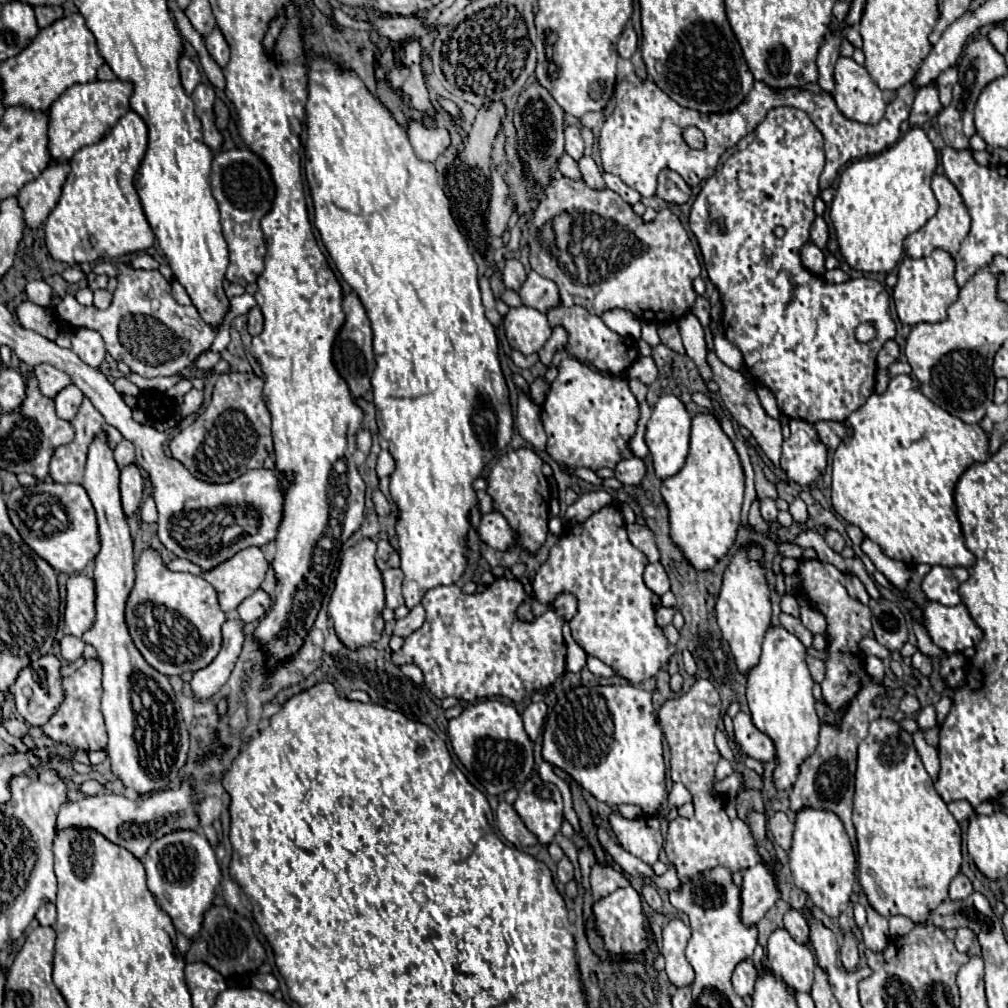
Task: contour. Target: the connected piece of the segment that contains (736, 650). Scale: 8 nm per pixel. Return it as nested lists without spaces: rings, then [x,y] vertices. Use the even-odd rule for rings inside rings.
[[[745,546],[733,556],[729,568],[725,570],[723,586],[715,606],[721,634],[729,642],[737,670],[743,676],[751,672],[751,666],[757,666],[763,636],[771,626],[771,600],[769,600],[769,586],[765,580],[765,572],[759,564],[761,554],[763,552],[759,546],[753,546],[753,548]]]

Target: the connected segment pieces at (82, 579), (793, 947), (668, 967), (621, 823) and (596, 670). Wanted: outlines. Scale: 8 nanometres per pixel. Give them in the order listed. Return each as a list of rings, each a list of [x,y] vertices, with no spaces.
[[[73,574],[67,580],[65,602],[65,634],[81,636],[95,620],[95,584],[83,574]]]
[[[775,930],[771,934],[767,960],[789,988],[795,992],[811,992],[815,956],[809,946],[795,942],[787,930]]]
[[[677,918],[663,928],[661,954],[665,958],[665,972],[669,976],[669,982],[677,988],[689,986],[695,978],[695,972],[685,958],[685,948],[689,938],[691,938],[691,928]]]
[[[617,812],[611,814],[609,818],[611,828],[615,832],[617,842],[631,852],[633,856],[641,858],[647,864],[655,864],[659,850],[663,846],[663,836],[661,836],[661,828],[659,828],[659,820],[653,816],[651,818],[651,826],[647,826],[647,818],[635,818],[635,820],[627,820],[623,816],[619,816]]]
[[[587,656],[587,670],[591,670],[595,676],[605,676],[605,678],[613,676],[613,670],[595,656]]]

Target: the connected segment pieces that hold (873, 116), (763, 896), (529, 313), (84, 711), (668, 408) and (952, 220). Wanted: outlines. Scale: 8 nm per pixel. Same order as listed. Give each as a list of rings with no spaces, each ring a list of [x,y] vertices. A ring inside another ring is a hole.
[[[839,56],[835,64],[833,98],[847,118],[861,124],[877,124],[883,118],[887,106],[883,92],[871,80],[865,66],[845,56]]]
[[[757,864],[749,868],[741,882],[741,912],[739,916],[747,926],[757,926],[771,906],[781,898],[775,884],[775,876],[769,864]]]
[[[529,306],[509,308],[509,312],[503,318],[503,326],[509,344],[523,354],[539,352],[551,336],[547,316]]]
[[[87,658],[81,668],[77,668],[71,676],[63,678],[63,702],[59,704],[59,710],[47,720],[43,726],[43,732],[53,738],[55,742],[69,744],[83,752],[93,750],[105,750],[107,746],[107,732],[103,724],[103,714],[99,710],[101,702],[101,662],[99,658]]]
[[[671,394],[661,396],[653,408],[653,414],[647,422],[647,432],[645,432],[645,442],[659,480],[669,478],[683,468],[685,458],[689,454],[689,432],[691,432],[691,416],[687,414],[683,402]]]
[[[935,174],[933,176],[933,182],[931,182],[931,188],[939,200],[939,210],[937,214],[921,228],[917,230],[915,234],[911,234],[907,240],[905,240],[905,248],[907,248],[907,256],[911,258],[921,258],[921,256],[929,256],[935,248],[941,248],[945,252],[949,252],[951,256],[955,256],[959,252],[959,246],[961,242],[965,240],[965,236],[969,234],[969,226],[971,226],[971,218],[969,218],[969,212],[963,204],[963,198],[961,194],[957,192],[957,188],[949,182],[947,176],[941,176],[941,174]]]

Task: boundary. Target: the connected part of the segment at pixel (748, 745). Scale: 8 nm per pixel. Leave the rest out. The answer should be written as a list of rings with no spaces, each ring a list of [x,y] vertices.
[[[739,712],[733,718],[733,728],[735,728],[735,742],[737,746],[751,758],[761,760],[761,762],[771,762],[775,760],[775,748],[769,736],[759,732],[751,724],[751,716],[745,712]]]

